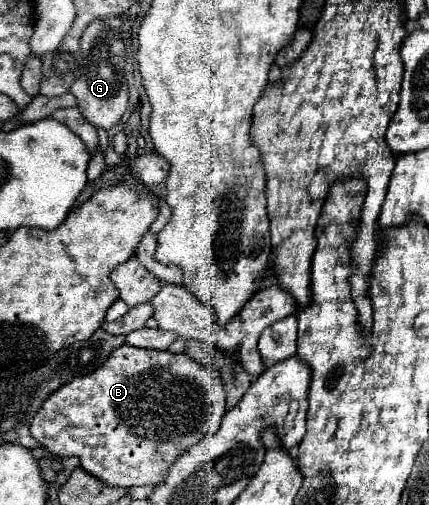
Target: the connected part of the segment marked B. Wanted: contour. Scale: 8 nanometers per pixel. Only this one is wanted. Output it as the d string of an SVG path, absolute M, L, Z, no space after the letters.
M121 345L97 371L77 377L53 391L33 417L29 431L55 455L77 457L89 475L109 487L155 485L165 477L165 471L177 455L219 429L223 413L225 391L217 371L201 367L185 353Z

